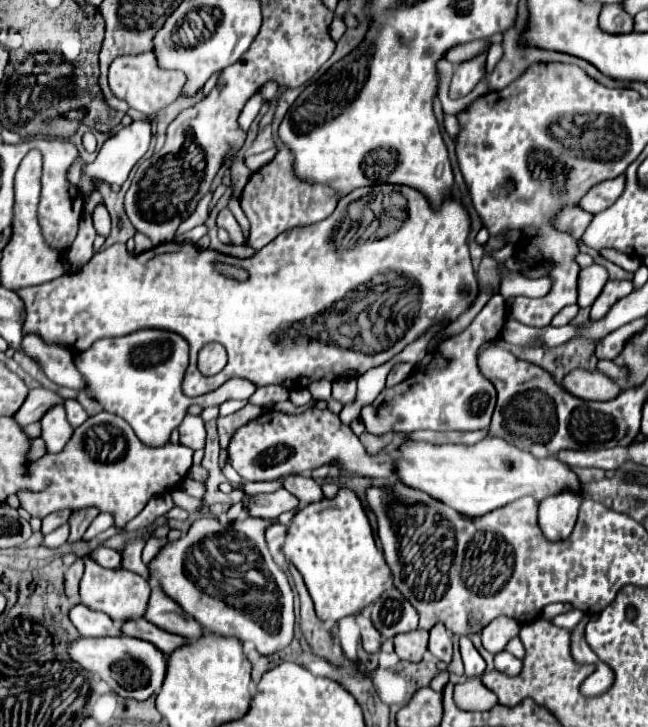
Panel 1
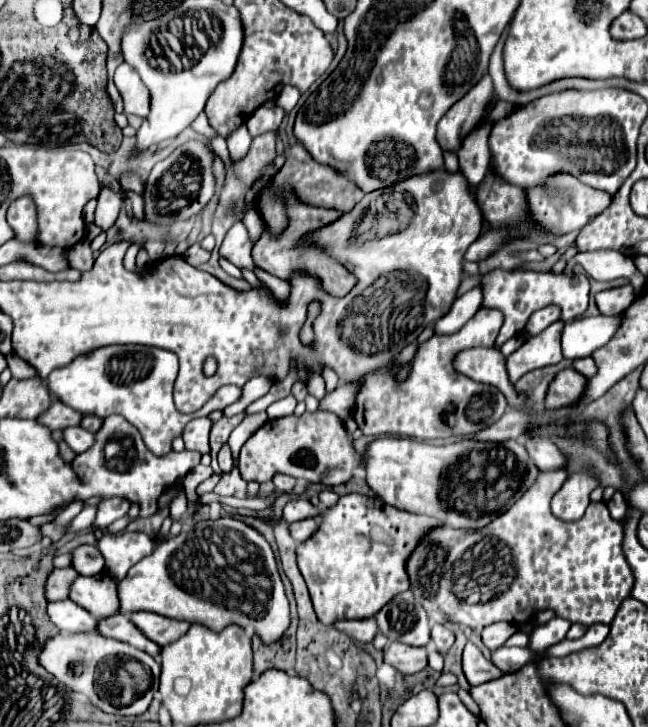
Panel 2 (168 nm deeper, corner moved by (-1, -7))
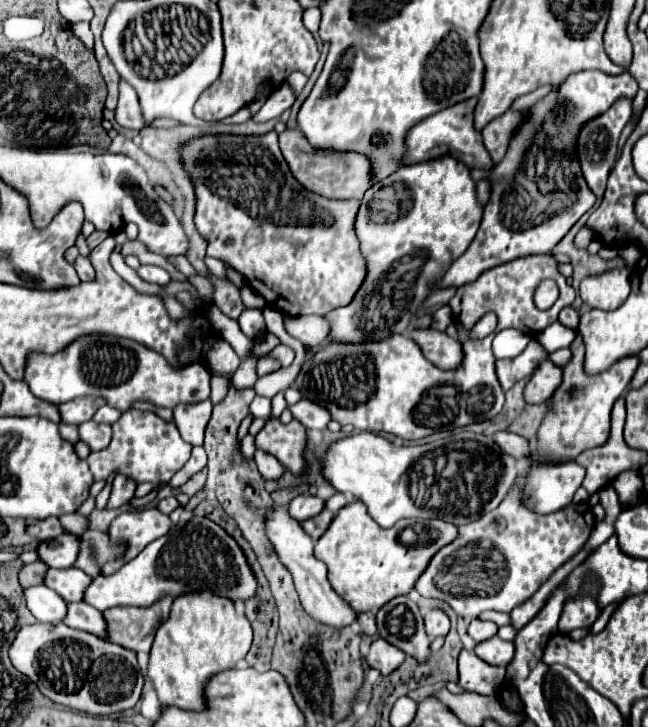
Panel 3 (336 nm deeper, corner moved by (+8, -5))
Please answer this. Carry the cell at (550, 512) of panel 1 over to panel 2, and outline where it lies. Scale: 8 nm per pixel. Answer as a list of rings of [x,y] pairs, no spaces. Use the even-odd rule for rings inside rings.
[[[572,473],[552,497],[552,513],[562,521],[578,521],[590,503],[592,489],[598,485],[600,481],[586,473]]]

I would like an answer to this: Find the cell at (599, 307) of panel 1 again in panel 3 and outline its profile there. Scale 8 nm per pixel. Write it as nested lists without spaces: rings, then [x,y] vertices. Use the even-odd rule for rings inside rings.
[[[613,269],[597,277],[585,277],[579,289],[581,299],[595,309],[617,309],[629,297],[629,269]]]

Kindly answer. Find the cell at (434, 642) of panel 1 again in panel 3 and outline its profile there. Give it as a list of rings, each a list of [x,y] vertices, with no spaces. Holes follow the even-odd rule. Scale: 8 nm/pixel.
[[[433,609],[425,615],[425,631],[431,639],[435,637],[445,637],[449,633],[449,617],[439,611],[439,609]]]

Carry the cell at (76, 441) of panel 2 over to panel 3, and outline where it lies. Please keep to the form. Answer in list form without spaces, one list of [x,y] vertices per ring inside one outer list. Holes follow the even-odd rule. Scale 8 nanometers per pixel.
[[[85,421],[79,425],[79,439],[89,445],[91,451],[99,451],[101,447],[109,445],[111,439],[111,425]]]

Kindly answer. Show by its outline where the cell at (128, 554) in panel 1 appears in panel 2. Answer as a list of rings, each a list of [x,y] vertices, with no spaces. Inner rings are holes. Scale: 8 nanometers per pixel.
[[[142,531],[104,533],[96,547],[104,557],[104,571],[114,579],[122,579],[132,565],[152,553],[154,541]]]

